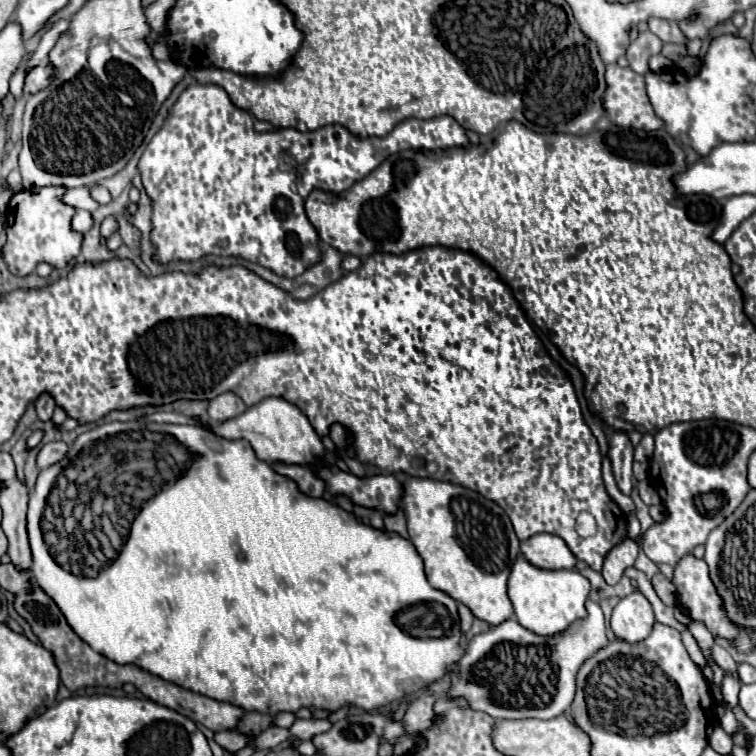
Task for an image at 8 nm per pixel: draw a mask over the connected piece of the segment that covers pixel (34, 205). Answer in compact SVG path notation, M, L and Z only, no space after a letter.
M50 185L12 195L10 213L6 213L6 243L2 247L2 259L12 275L28 277L36 271L38 263L48 263L54 269L64 269L72 259L80 255L84 235L72 229L76 207L62 201L64 191L66 187Z

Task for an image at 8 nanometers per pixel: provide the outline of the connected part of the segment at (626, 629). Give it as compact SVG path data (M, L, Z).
M634 591L628 597L622 597L612 611L610 629L616 639L626 643L638 643L646 639L654 625L654 611L648 599Z

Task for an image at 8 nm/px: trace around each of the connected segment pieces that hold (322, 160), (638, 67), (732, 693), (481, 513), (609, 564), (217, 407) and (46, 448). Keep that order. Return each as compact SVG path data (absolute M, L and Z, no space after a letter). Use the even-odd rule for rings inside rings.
M192 85L180 95L170 117L148 143L138 163L144 189L152 201L150 239L154 245L154 261L166 265L170 261L198 261L204 255L242 257L276 275L294 279L322 261L318 231L308 217L304 217L304 201L314 187L342 193L400 149L448 149L454 145L466 147L468 139L464 129L448 115L428 121L406 119L386 137L366 139L356 137L344 125L326 125L304 133L292 127L258 133L252 127L252 115L238 109L222 87ZM300 165L304 165L304 171L298 175Z
M644 31L638 35L638 39L628 47L628 61L630 61L630 67L638 73L638 75L644 75L648 71L648 59L656 53L660 53L662 49L662 41L650 33L650 31Z
M730 673L724 675L722 679L722 697L724 697L724 703L734 709L738 705L738 691L740 691L740 681L736 677L732 677Z
M422 477L402 481L402 507L410 541L424 559L430 585L470 607L478 619L490 625L510 619L514 609L506 595L506 581L510 565L520 553L520 541L502 507L462 485Z
M626 538L621 541L604 559L604 569L602 569L602 575L606 579L608 585L614 585L620 581L622 573L626 567L632 567L634 561L638 557L638 544L630 539Z
M232 391L214 397L208 405L210 421L226 421L226 419L232 419L232 417L238 417L244 411L246 411L244 401L238 395L234 395Z
M52 441L52 443L42 445L42 449L38 451L38 459L36 459L38 469L46 469L58 463L66 455L66 451L68 451L68 445L64 441Z

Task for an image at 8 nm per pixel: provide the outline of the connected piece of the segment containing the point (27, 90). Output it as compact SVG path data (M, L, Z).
M48 63L48 65L36 65L26 73L26 81L24 81L24 95L32 95L38 93L42 89L46 89L52 81L54 81L54 73L56 69Z

